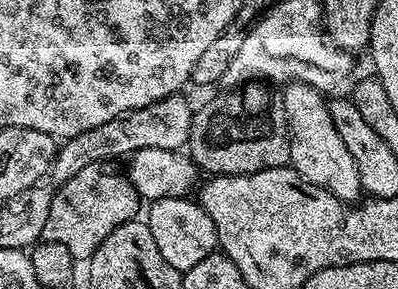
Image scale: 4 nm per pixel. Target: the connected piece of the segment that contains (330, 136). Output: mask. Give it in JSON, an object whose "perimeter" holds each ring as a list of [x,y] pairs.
{"perimeter":[[[291,81],[281,89],[287,116],[287,138],[291,140],[289,165],[309,183],[317,183],[317,187],[325,187],[337,199],[348,203],[360,200],[363,188],[361,175],[357,175],[357,163],[353,163],[353,155],[345,148],[341,135],[337,135],[337,127],[333,127],[333,119],[329,115],[328,98],[323,98],[311,85],[303,81]]]}

